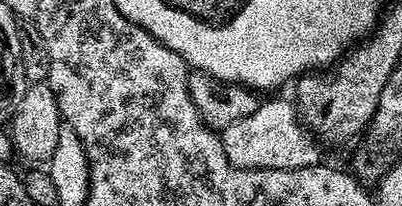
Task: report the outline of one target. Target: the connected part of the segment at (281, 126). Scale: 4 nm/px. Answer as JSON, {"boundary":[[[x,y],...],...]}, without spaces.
{"boundary":[[[263,100],[252,115],[221,130],[220,136],[224,155],[228,155],[237,169],[303,169],[323,160],[318,150],[319,142],[302,124],[298,110],[291,102],[289,105],[286,101]]]}

